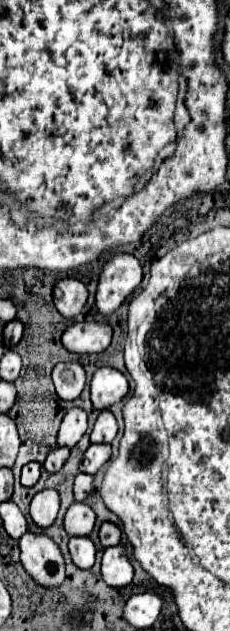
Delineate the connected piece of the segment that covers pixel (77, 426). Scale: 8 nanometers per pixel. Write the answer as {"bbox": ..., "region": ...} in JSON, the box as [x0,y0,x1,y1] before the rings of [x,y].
{"bbox":[57,408,87,448],"region":[[[71,408],[61,422],[57,444],[73,448],[83,438],[85,430],[87,430],[87,414],[81,408]]]}

